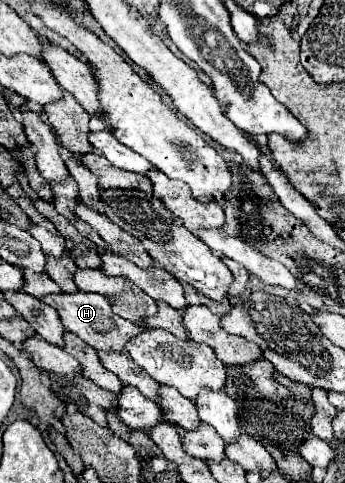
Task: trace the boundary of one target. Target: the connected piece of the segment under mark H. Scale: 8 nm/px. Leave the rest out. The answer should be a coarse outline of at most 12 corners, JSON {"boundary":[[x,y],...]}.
{"boundary":[[98,293],[42,301],[94,349],[122,351],[144,327],[112,313]]}

